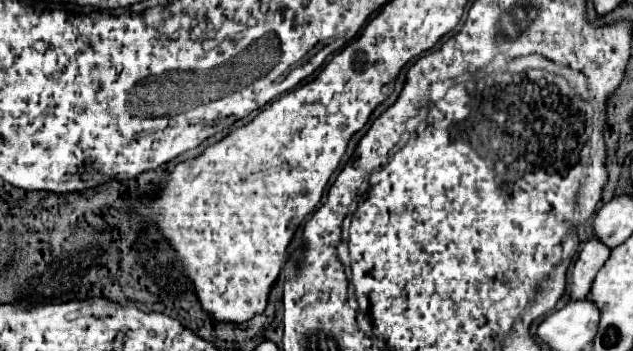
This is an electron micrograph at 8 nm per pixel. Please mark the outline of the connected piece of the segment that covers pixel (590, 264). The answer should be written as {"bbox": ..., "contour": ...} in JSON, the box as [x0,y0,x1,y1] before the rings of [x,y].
{"bbox":[567,239,609,301],"contour":[[[597,239],[587,241],[585,247],[581,249],[573,273],[571,273],[571,285],[567,289],[569,293],[569,301],[581,301],[589,295],[589,287],[597,275],[597,271],[603,267],[603,263],[609,259],[609,247],[605,249],[603,243],[599,243]]]}

